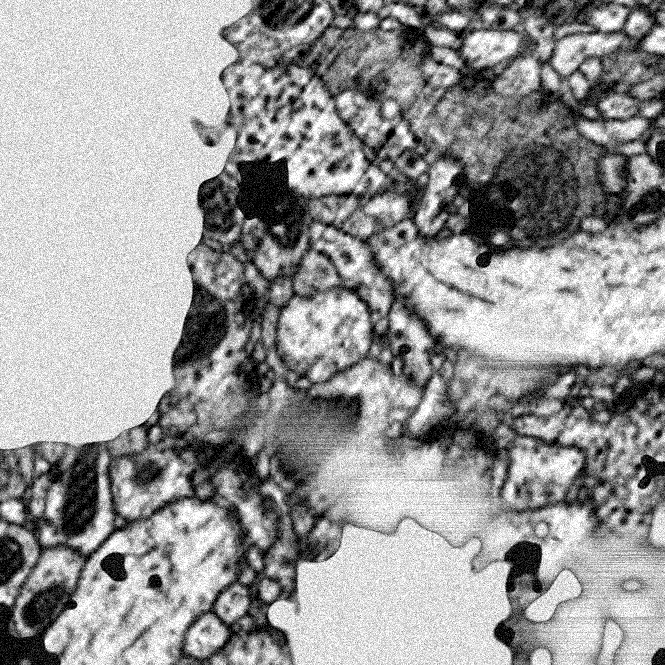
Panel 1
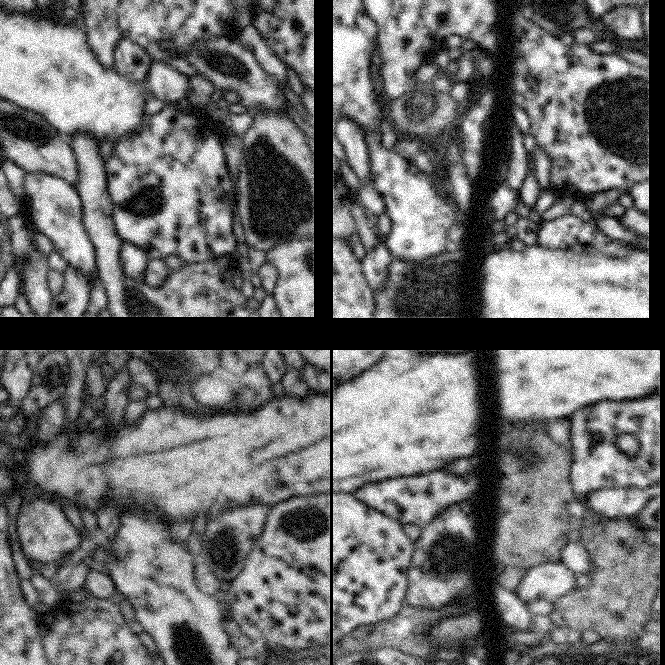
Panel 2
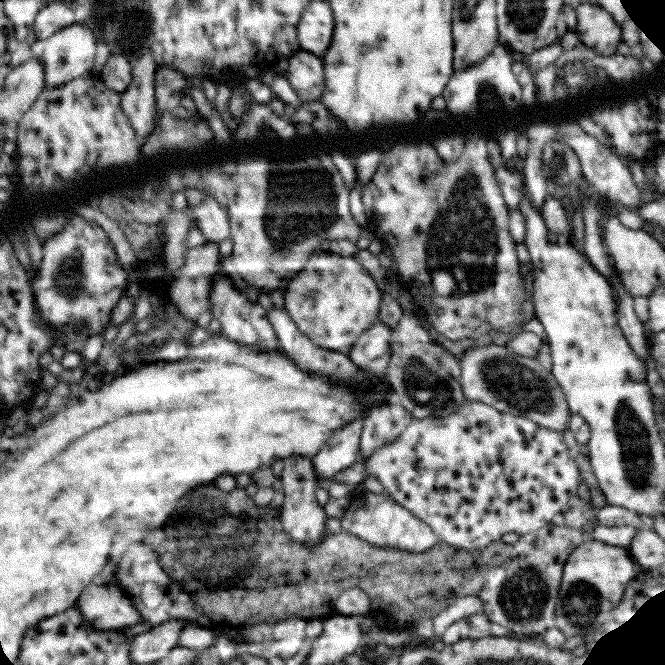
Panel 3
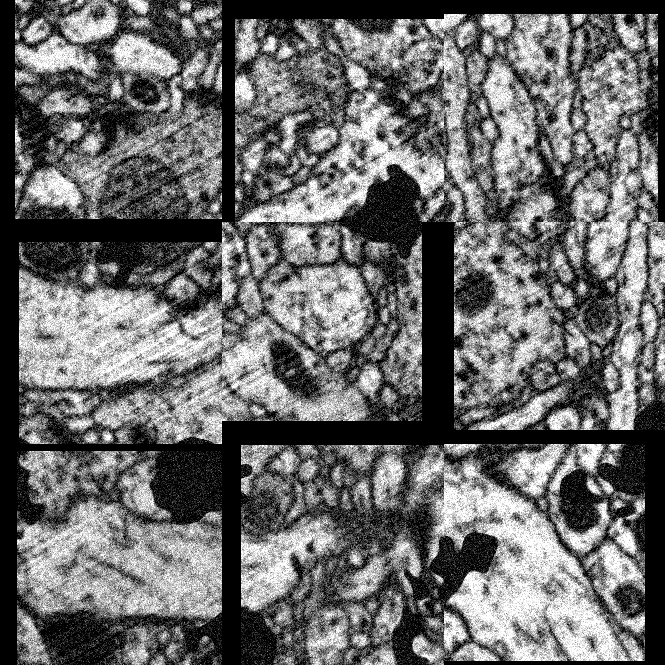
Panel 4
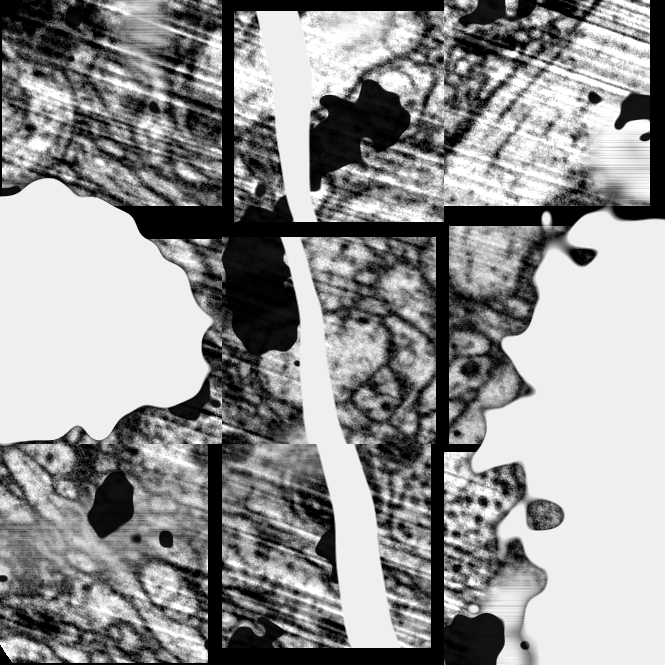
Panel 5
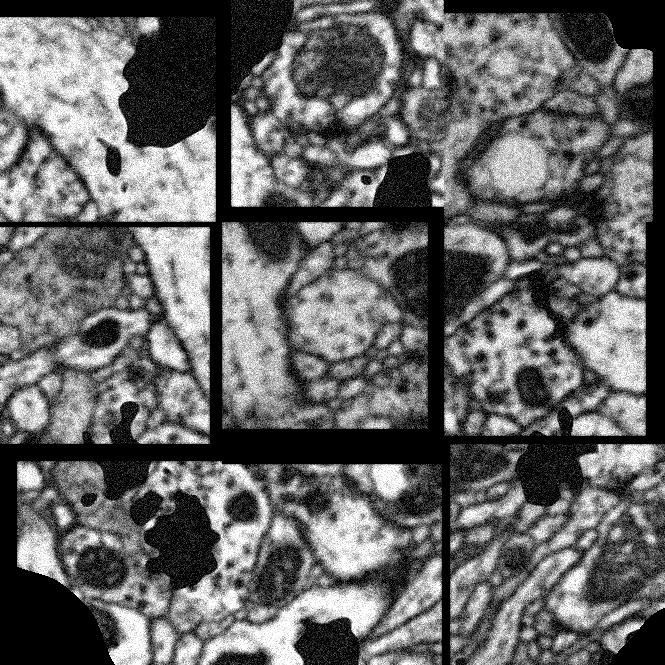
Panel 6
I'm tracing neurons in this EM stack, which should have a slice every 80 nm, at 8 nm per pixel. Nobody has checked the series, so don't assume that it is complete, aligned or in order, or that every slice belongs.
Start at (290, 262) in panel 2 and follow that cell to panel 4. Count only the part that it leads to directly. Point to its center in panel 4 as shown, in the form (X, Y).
(327, 306)

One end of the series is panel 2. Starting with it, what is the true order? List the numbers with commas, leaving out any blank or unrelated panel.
2, 6, 3, 1, 5, 4

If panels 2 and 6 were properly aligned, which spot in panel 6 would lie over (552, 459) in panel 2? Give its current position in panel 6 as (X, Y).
(66, 234)

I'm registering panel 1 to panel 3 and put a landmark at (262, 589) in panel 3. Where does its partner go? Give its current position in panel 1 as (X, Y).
(517, 128)

